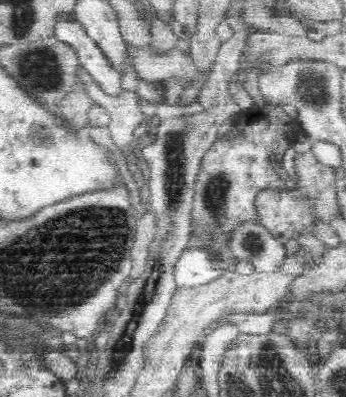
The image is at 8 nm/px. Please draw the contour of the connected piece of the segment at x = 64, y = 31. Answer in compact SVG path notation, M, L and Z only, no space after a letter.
M64 17L59 18L54 37L72 48L80 65L87 69L91 79L105 95L121 97L121 93L128 93L123 87L121 75L107 63L102 51L77 22L64 21Z

